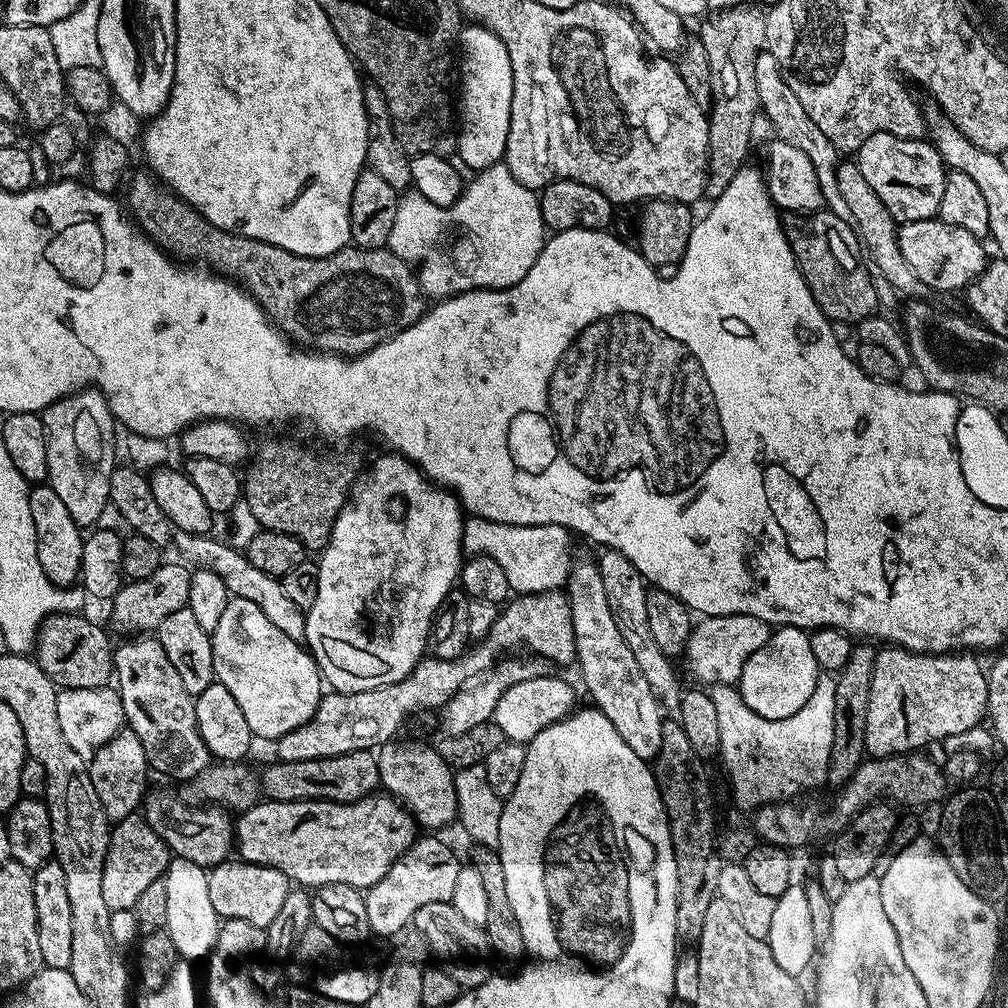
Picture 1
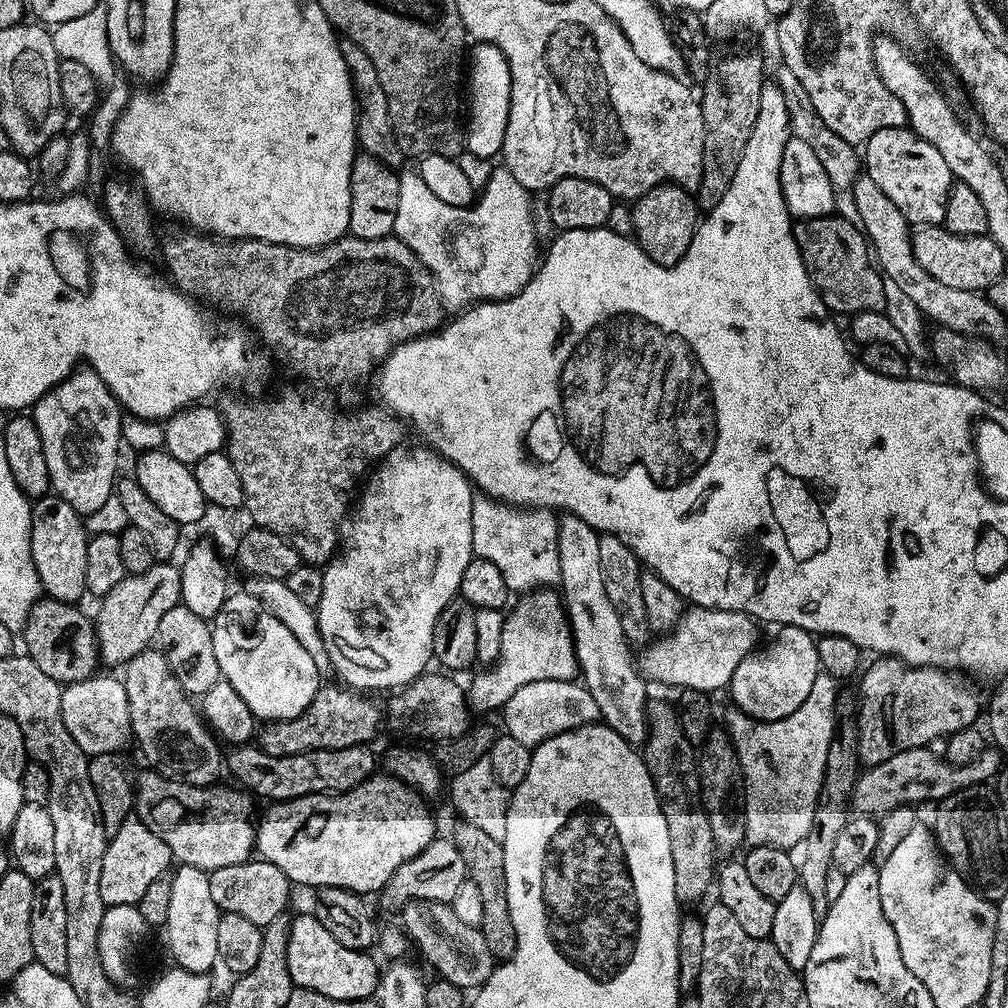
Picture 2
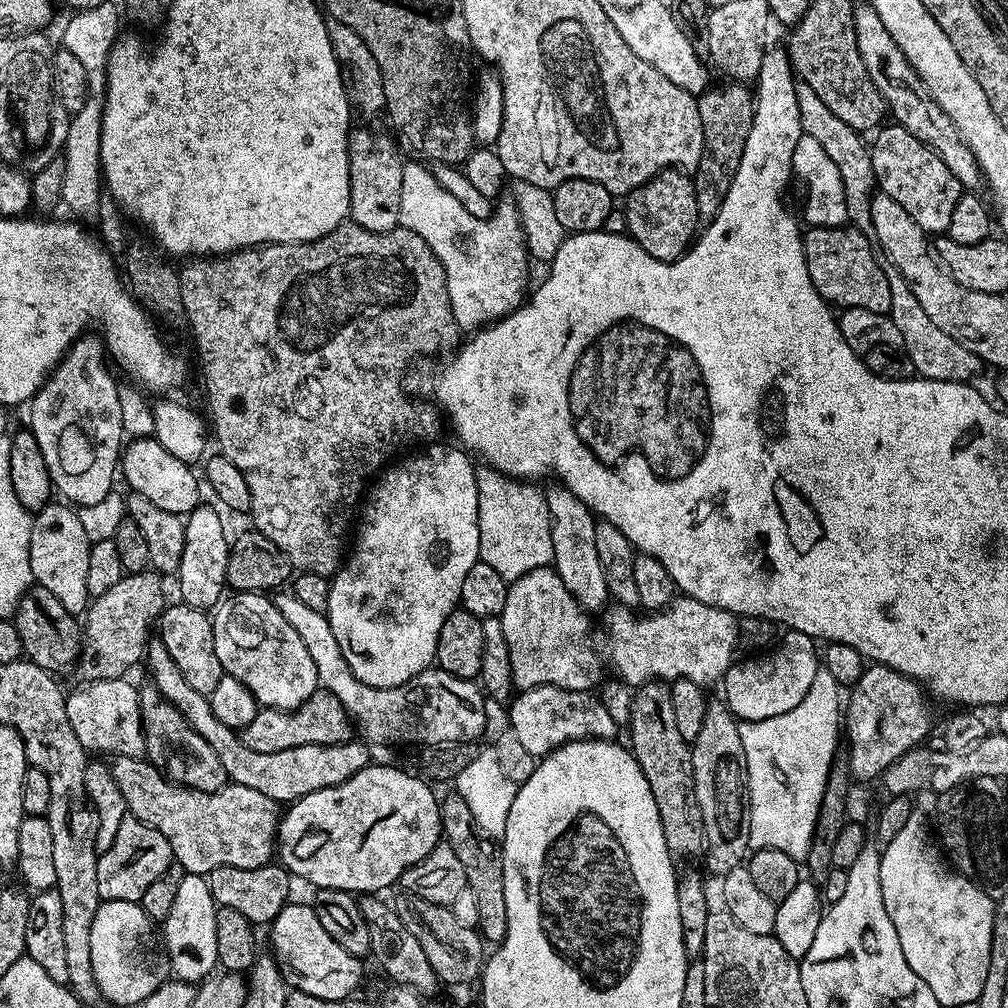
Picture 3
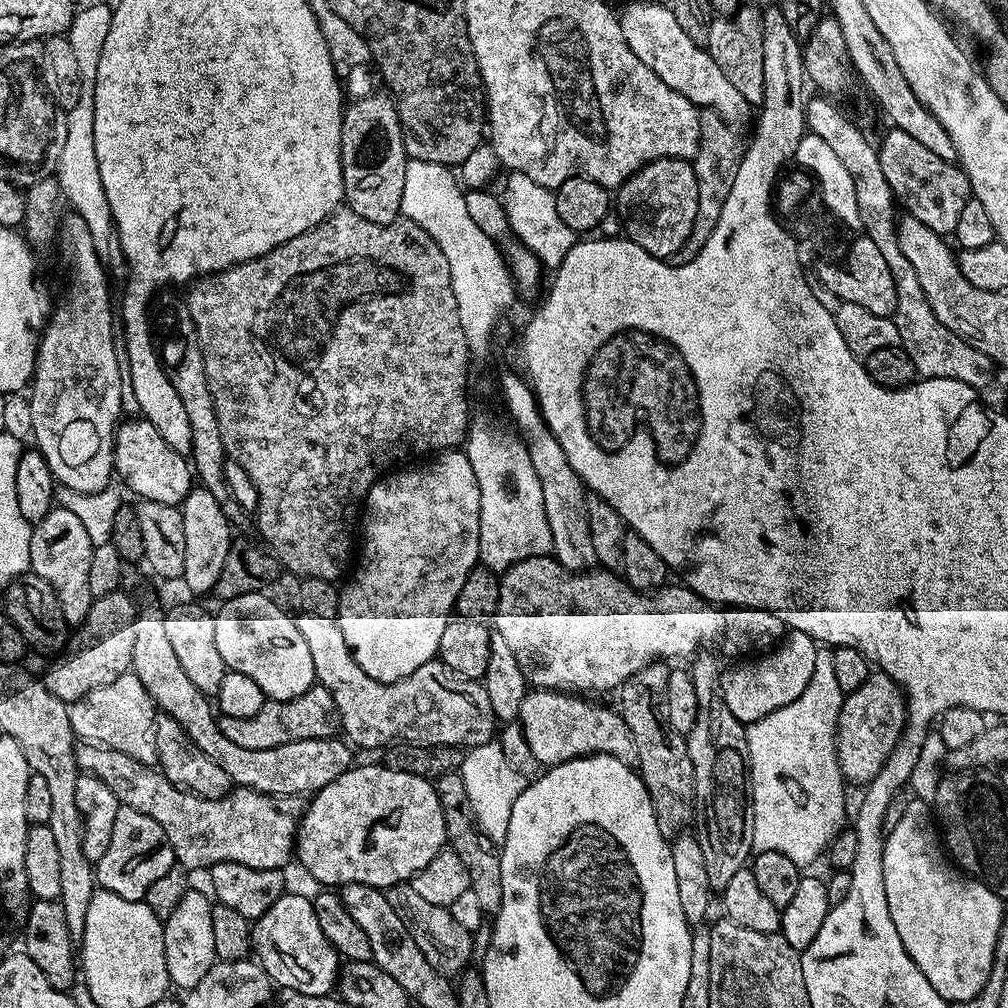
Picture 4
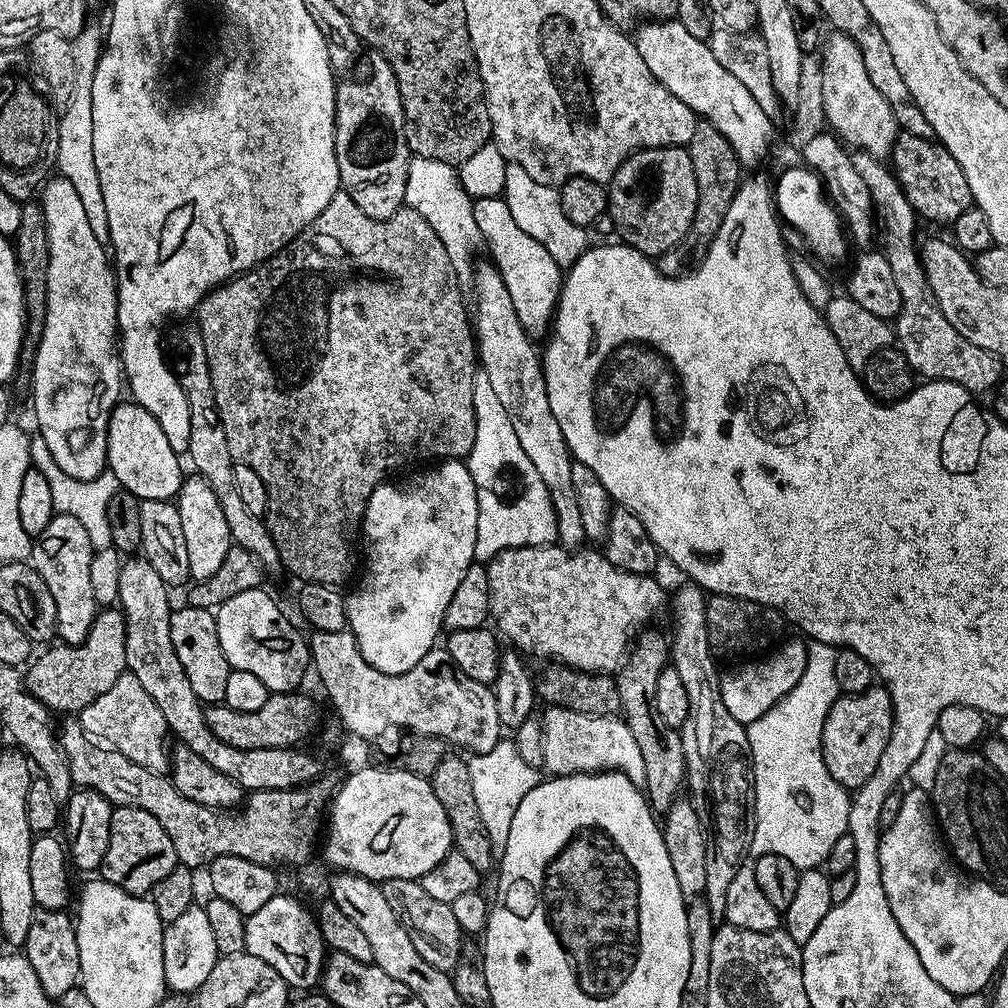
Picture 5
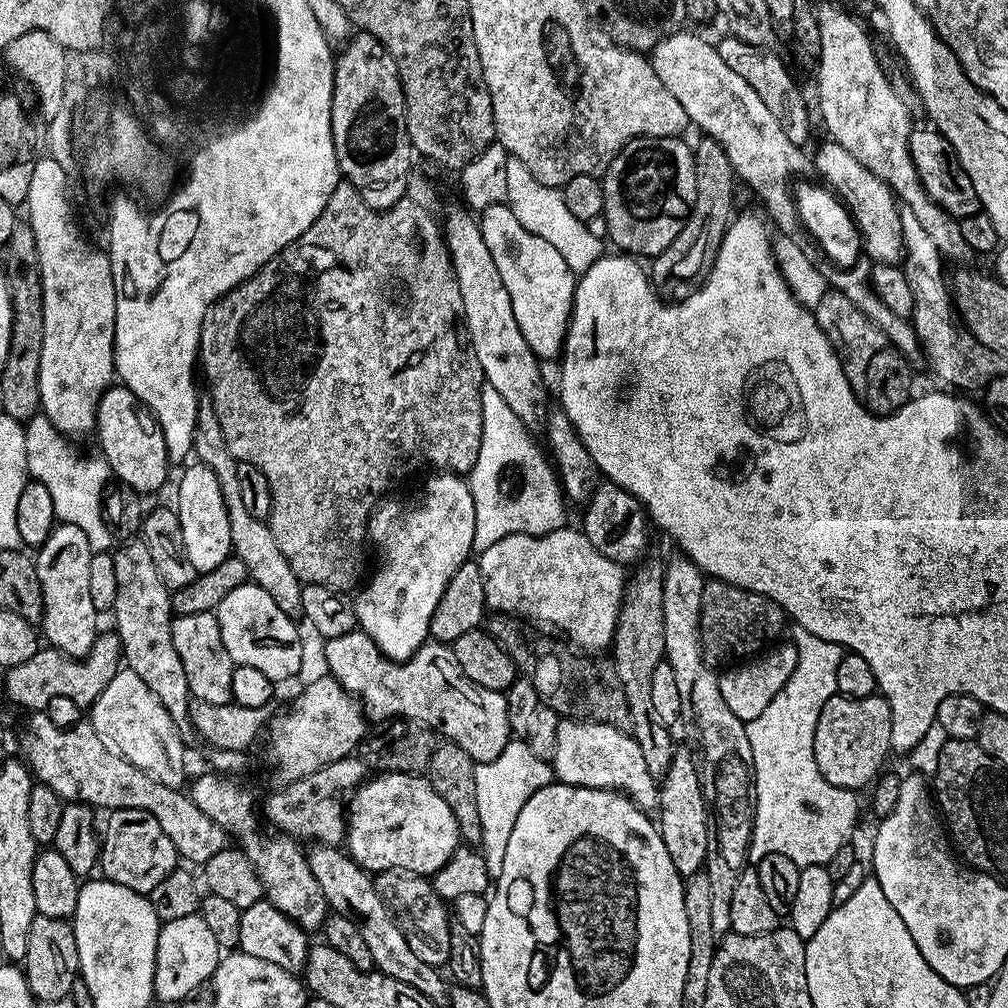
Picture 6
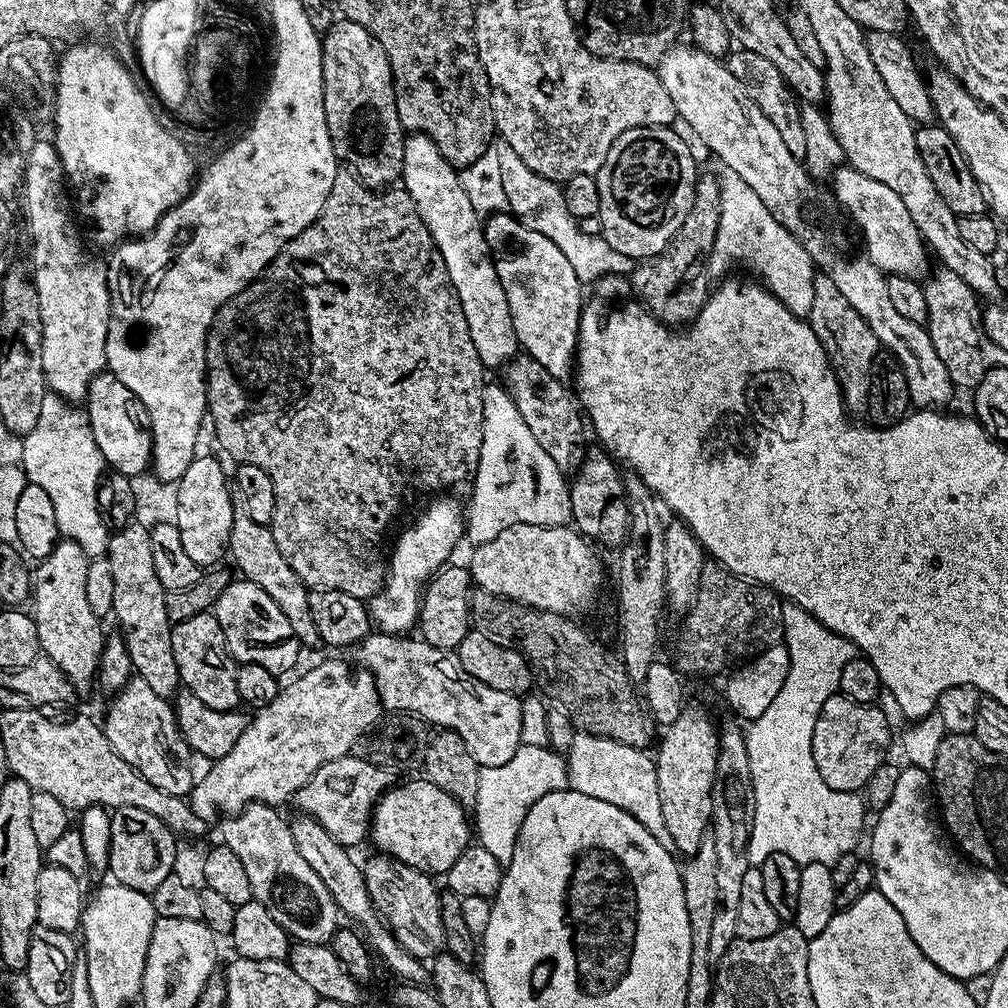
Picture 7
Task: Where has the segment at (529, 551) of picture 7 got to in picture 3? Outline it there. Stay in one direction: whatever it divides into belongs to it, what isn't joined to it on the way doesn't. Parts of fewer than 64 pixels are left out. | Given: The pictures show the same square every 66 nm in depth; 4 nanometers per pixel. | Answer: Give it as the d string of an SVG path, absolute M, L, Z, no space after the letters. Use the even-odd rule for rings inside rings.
M549 566L530 570L522 578L511 581L506 594L506 606L499 614L506 646L509 647L512 682L517 689L537 688L538 686L558 686L562 690L592 692L601 683L600 656L592 645L592 624L589 613L566 590L566 582ZM680 594L662 612L636 614L623 606L609 607L603 613L604 652L617 672L613 673L623 683L639 686L651 680L689 680L709 686L715 680L717 683L734 663L732 655L738 649L742 628L736 625L733 613Z

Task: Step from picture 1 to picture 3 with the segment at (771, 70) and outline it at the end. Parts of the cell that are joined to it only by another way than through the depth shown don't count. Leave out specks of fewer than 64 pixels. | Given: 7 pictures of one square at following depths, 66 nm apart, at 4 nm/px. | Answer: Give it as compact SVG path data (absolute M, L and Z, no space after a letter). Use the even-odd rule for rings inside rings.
M802 82L797 83L796 93L798 94L798 114L802 118L804 127L803 135L816 139L822 146L822 150L826 150L826 154L830 154L834 166L838 166L838 174L842 174L849 221L861 232L871 233L872 198L878 185L872 165L872 153L866 140L864 144L865 137L850 126L846 126L846 122L842 122L842 118L835 117L827 109L826 102L822 102L822 98L818 98L818 94L814 94L814 90L810 90L810 86L806 86Z

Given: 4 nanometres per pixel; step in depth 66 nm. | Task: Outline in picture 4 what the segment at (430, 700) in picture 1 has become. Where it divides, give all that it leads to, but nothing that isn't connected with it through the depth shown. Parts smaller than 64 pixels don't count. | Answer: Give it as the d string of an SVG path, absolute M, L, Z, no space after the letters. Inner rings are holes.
M313 684L306 694L289 700L265 699L262 710L250 718L230 718L220 716L220 729L234 746L243 746L245 750L270 750L274 746L286 746L290 742L302 742L306 738L335 737L341 731L338 706L330 698L330 690L321 684Z

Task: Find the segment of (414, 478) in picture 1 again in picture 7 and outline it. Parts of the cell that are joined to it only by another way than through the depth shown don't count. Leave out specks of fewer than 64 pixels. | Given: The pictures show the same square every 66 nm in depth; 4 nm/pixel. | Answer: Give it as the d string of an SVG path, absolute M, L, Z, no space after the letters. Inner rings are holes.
M438 498L432 507L422 513L390 548L390 563L386 568L384 587L368 604L368 614L379 631L408 634L417 627L420 598L433 575L449 563L448 555L466 532L466 516L452 505Z

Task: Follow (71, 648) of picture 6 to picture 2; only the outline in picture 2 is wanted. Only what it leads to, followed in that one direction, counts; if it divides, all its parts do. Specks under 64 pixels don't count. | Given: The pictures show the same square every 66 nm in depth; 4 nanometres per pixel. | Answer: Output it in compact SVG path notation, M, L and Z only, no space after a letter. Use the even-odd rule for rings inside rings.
M55 494L35 497L32 504L30 550L38 570L41 589L51 599L76 604L86 596L86 546L89 533L80 513Z

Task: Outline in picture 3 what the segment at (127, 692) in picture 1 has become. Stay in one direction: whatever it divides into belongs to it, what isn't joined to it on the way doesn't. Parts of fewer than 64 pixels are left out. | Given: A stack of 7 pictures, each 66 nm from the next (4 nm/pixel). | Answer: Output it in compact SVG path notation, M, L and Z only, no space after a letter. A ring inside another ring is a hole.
M150 682L140 688L140 713L144 731L144 756L167 780L203 792L221 792L226 787L230 781L218 754L214 754L214 750L198 735L198 730L194 730L190 722L186 722L186 718L182 718L182 714L178 714L178 710L170 706L170 702L166 702L166 698L162 698L160 691Z

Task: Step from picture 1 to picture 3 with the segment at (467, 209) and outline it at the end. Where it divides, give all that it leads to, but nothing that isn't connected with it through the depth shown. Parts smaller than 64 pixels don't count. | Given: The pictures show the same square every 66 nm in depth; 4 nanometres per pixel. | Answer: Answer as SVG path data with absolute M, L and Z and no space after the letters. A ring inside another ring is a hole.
M420 162L405 163L402 170L402 206L400 207L400 224L409 228L442 262L442 270L446 274L446 290L450 294L451 310L461 331L473 332L508 316L523 305L526 294L524 285L528 282L528 264L530 257L525 246L520 215L516 211L515 201L501 199L491 216L486 219L475 218L462 204L454 198L454 194L446 194L436 180L436 173L431 167Z

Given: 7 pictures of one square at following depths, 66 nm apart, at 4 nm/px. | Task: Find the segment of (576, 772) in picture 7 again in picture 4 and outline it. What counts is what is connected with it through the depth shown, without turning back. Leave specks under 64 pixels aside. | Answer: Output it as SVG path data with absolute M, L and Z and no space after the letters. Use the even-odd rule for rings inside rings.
M532 690L527 693L521 704L518 717L520 729L526 734L526 742L530 742L530 750L534 750L534 758L542 766L561 764L567 760L577 760L579 756L616 756L629 766L636 763L634 738L620 717L615 707L603 708L600 704L591 704L591 699L580 694L569 694L564 690Z

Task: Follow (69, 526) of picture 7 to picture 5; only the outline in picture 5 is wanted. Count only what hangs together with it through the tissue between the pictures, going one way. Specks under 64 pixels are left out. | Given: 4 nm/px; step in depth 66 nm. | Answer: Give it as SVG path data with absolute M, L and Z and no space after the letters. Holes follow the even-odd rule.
M39 434L31 437L29 454L31 467L38 469L46 478L46 482L50 482L50 498L54 498L55 511L61 516L78 518L78 522L82 522L82 527L86 529L86 534L90 534L93 549L111 548L110 522L106 522L106 510L110 506L110 498L114 498L114 494L121 491L118 478L114 478L114 474L107 470L98 474L98 478L93 480L70 478L70 474L66 474L66 470L62 470L56 465L46 442Z

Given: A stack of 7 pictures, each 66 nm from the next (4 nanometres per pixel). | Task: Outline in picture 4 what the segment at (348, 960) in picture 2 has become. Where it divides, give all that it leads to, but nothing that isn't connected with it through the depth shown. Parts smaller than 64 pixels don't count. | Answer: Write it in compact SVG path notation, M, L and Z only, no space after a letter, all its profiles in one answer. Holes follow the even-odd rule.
M292 890L285 891L278 902L274 902L274 906L270 906L270 910L266 910L266 914L262 914L252 924L252 947L255 959L264 967L277 989L288 988L284 990L292 994L326 996L337 987L342 957L334 950L334 946L330 946L326 934L322 934L322 925L319 924L314 906L307 895L304 897Z

